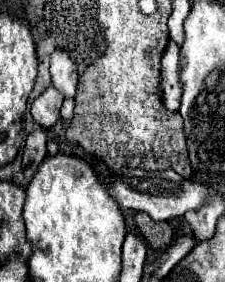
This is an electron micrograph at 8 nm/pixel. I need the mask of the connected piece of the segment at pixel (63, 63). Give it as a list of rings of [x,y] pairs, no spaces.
[[[56,48],[50,54],[50,74],[52,74],[52,84],[58,86],[58,90],[62,90],[64,98],[76,94],[76,84],[78,84],[76,62],[64,48]]]

